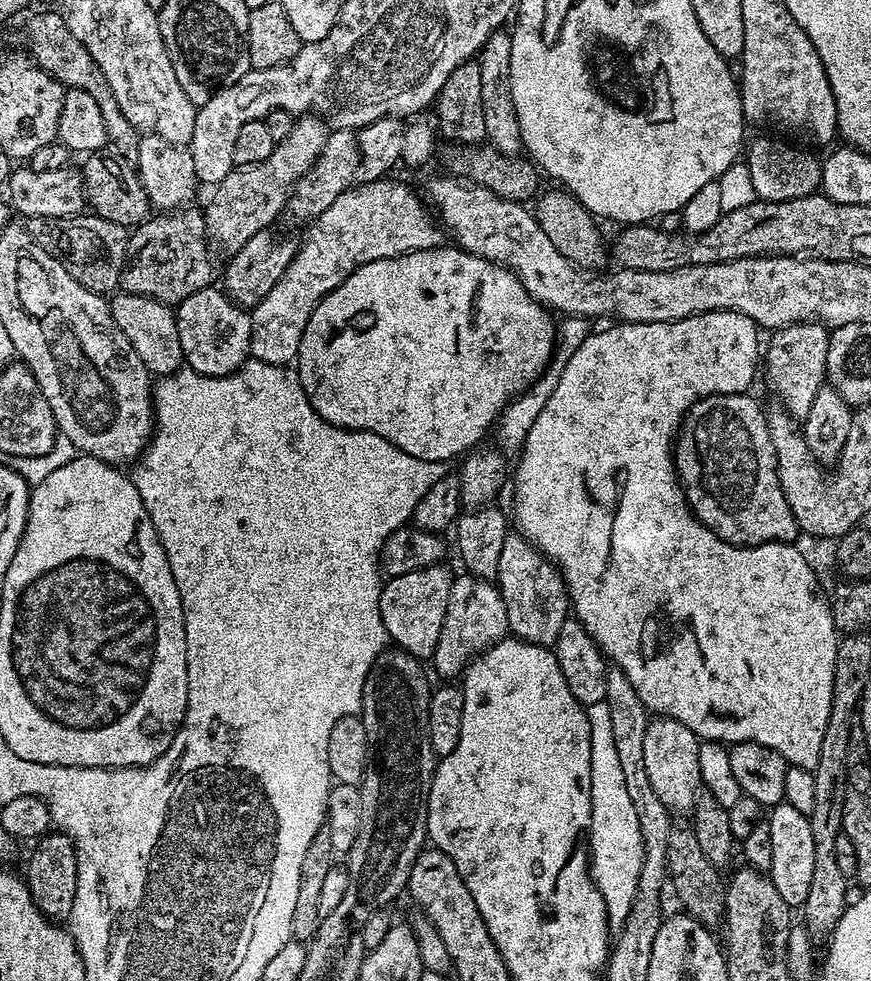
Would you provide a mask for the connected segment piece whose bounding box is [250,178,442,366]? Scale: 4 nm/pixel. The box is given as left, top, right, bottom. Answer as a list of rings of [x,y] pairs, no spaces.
[[[392,179],[354,185],[350,190],[338,194],[338,198],[334,198],[334,202],[330,202],[330,206],[326,206],[326,210],[322,210],[322,214],[318,214],[318,218],[307,225],[308,233],[305,234],[304,241],[299,241],[290,266],[286,266],[286,274],[282,274],[282,278],[274,282],[274,290],[270,290],[270,294],[266,294],[266,298],[262,298],[262,302],[258,302],[258,306],[251,309],[251,359],[267,364],[291,365],[300,349],[302,334],[306,330],[306,322],[310,322],[310,314],[314,314],[323,296],[342,286],[350,273],[375,260],[405,256],[407,252],[434,248],[441,243],[442,228],[434,219],[429,205],[422,196],[420,201],[419,194],[410,185]]]

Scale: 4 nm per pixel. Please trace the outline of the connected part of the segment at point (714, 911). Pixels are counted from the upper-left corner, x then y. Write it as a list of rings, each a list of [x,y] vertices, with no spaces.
[[[673,823],[666,838],[666,858],[670,888],[671,891],[672,888],[676,891],[677,898],[684,903],[681,904],[683,911],[705,926],[719,925],[724,919],[724,889],[726,884],[722,879],[721,869],[714,867],[710,858],[706,858],[691,823]]]

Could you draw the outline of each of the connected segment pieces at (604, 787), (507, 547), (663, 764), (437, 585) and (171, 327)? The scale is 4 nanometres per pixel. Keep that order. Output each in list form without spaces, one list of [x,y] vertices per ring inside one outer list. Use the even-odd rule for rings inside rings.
[[[590,704],[586,708],[590,722],[590,802],[592,821],[588,827],[588,850],[592,880],[604,895],[608,911],[609,929],[619,930],[630,914],[630,906],[638,890],[638,874],[642,874],[644,839],[638,828],[638,813],[630,802],[626,782],[614,747],[614,733],[610,731],[610,706]]]
[[[509,534],[502,542],[502,555],[498,557],[494,583],[506,602],[509,633],[515,639],[531,644],[555,645],[562,622],[570,618],[568,588],[559,568],[529,540],[519,534]]]
[[[656,716],[649,719],[646,726],[646,774],[662,806],[666,806],[673,813],[691,813],[697,795],[701,791],[702,785],[698,774],[700,742],[700,737],[694,734],[694,730],[690,730],[690,726],[682,726],[682,722],[669,716]]]
[[[435,564],[413,573],[391,577],[377,599],[377,613],[382,617],[387,637],[399,648],[419,660],[430,660],[438,646],[439,631],[450,598],[455,575],[444,564]]]
[[[121,291],[119,295],[113,295],[110,300],[112,317],[118,330],[126,334],[126,342],[134,346],[134,354],[142,358],[142,362],[153,377],[163,378],[171,372],[179,372],[184,364],[184,355],[182,354],[182,342],[178,338],[175,311],[169,305],[149,296],[130,294],[126,291]]]

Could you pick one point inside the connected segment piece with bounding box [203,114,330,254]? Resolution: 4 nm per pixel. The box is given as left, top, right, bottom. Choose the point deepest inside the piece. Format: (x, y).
(246, 202)

